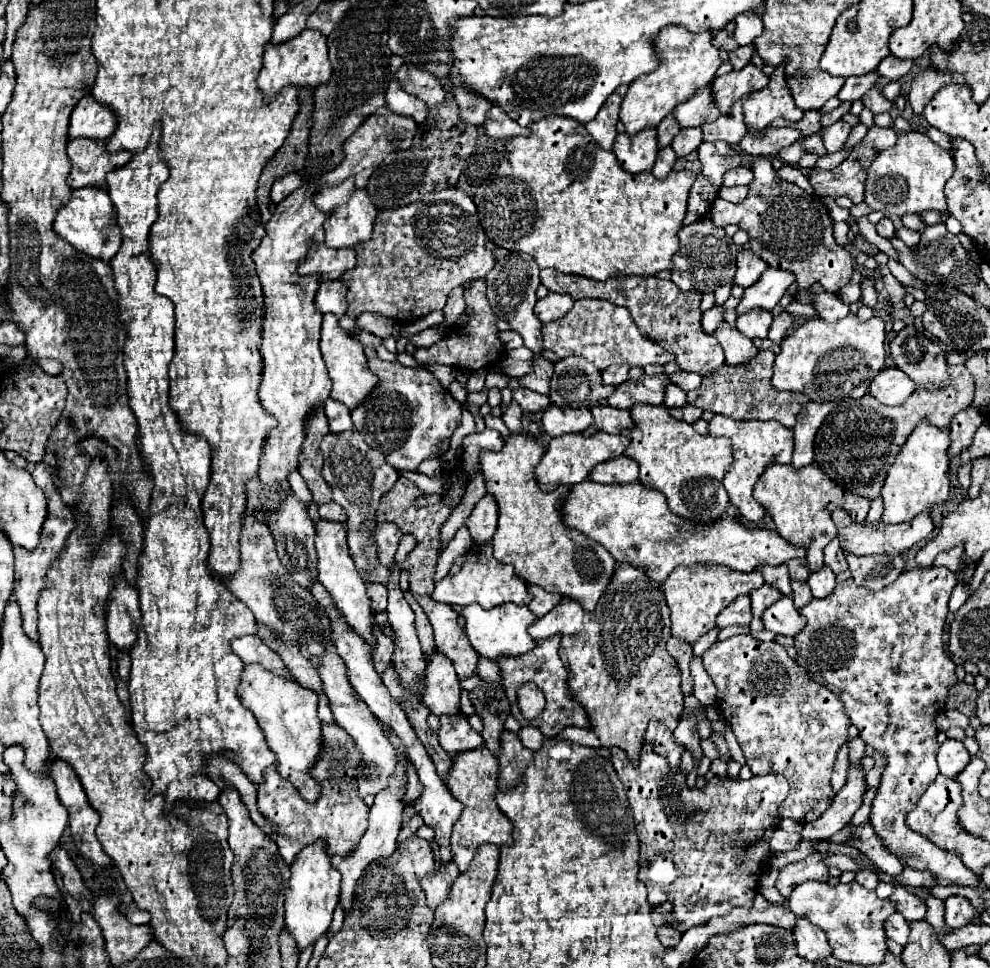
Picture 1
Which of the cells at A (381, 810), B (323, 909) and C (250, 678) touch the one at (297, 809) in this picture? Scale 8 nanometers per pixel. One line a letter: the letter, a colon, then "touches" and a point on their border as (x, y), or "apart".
A: touches (358, 841)
B: touches (310, 843)
C: touches (310, 773)

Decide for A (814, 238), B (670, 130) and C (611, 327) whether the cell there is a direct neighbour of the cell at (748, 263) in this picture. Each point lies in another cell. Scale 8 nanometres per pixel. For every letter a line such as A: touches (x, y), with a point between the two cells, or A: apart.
A: touches (757, 255)
B: apart
C: apart

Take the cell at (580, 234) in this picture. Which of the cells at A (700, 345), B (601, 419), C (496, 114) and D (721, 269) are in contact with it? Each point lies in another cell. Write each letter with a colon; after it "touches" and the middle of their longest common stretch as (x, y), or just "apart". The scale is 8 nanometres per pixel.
A: touches (597, 279)
B: apart
C: touches (520, 135)
D: touches (677, 248)

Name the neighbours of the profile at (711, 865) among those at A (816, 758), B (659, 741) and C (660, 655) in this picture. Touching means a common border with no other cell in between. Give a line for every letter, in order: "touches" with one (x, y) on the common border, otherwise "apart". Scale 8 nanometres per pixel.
A: touches (787, 783)
B: touches (662, 756)
C: touches (627, 756)

